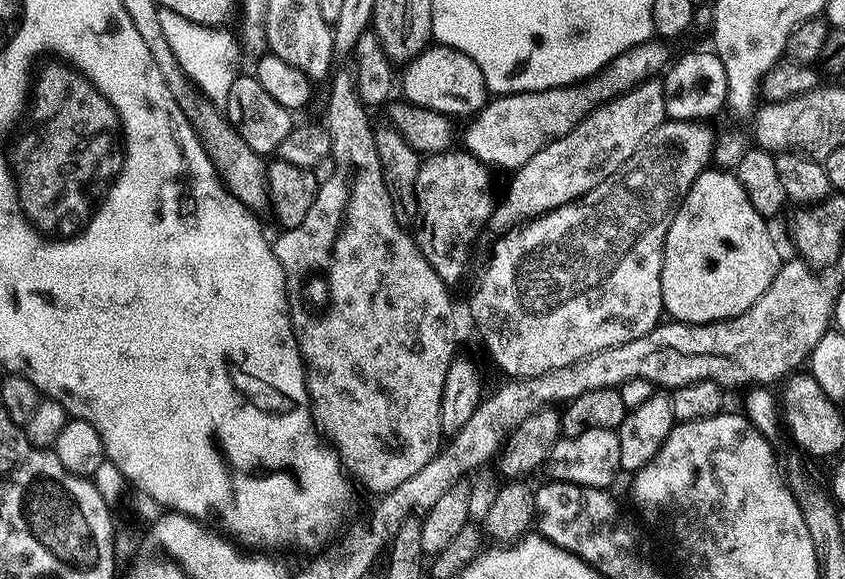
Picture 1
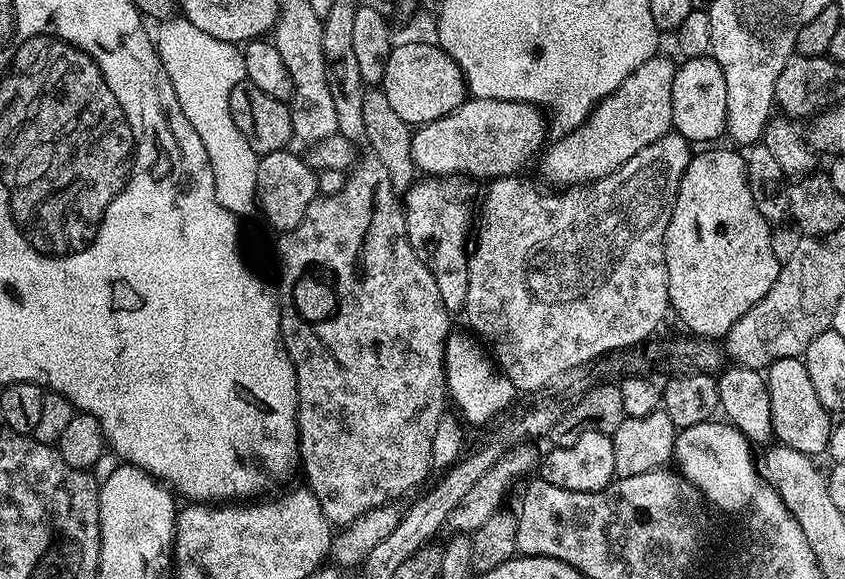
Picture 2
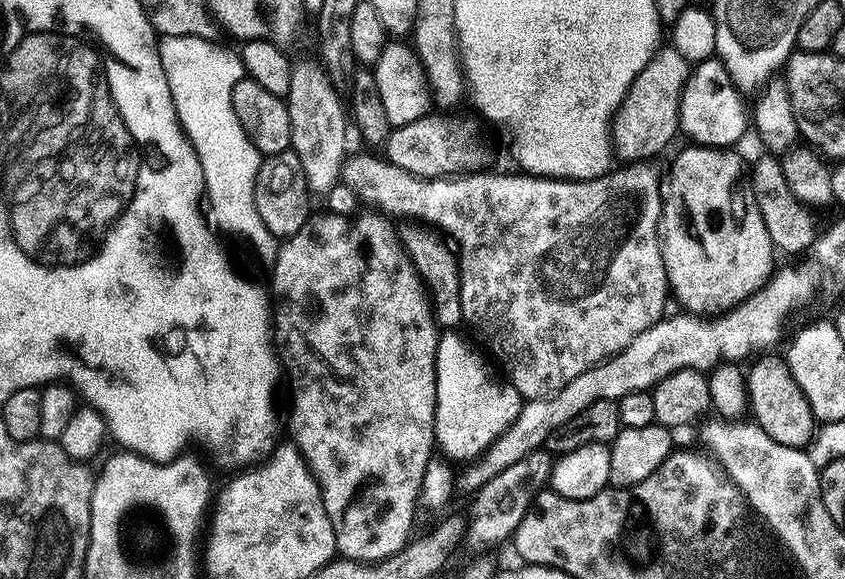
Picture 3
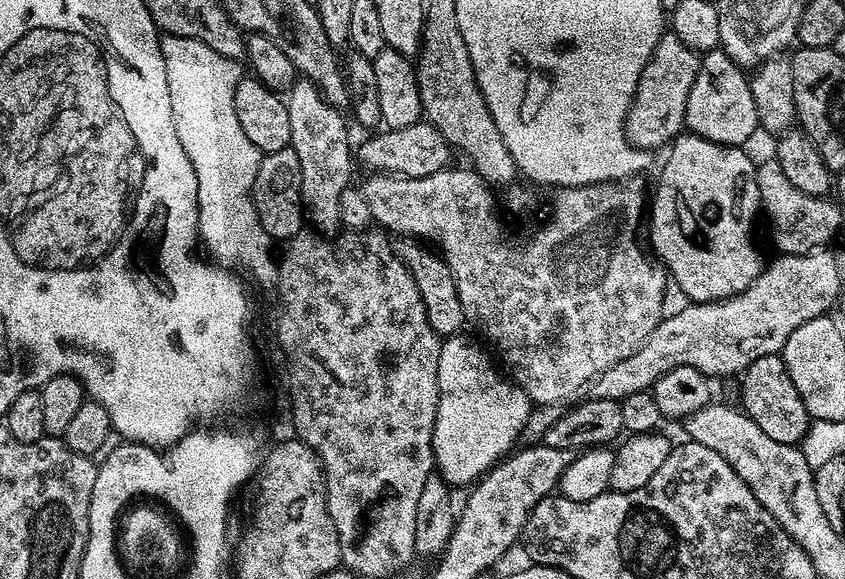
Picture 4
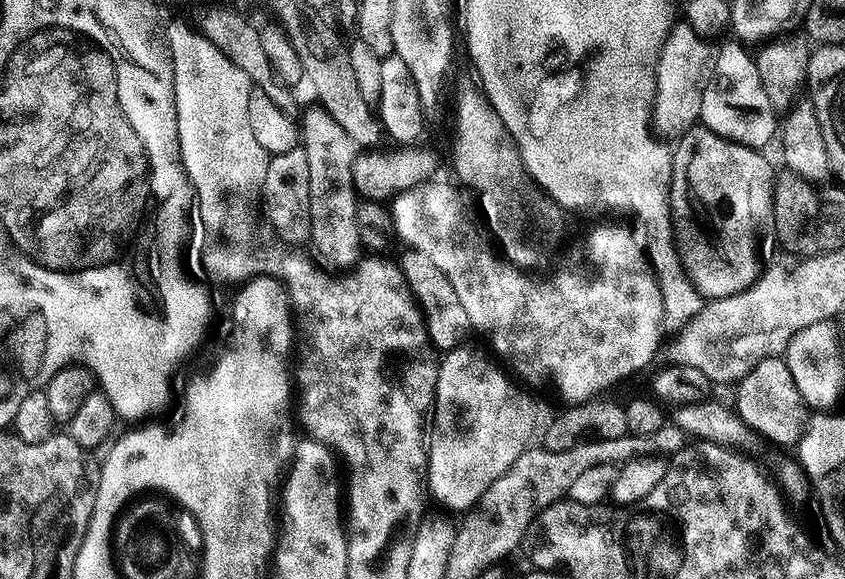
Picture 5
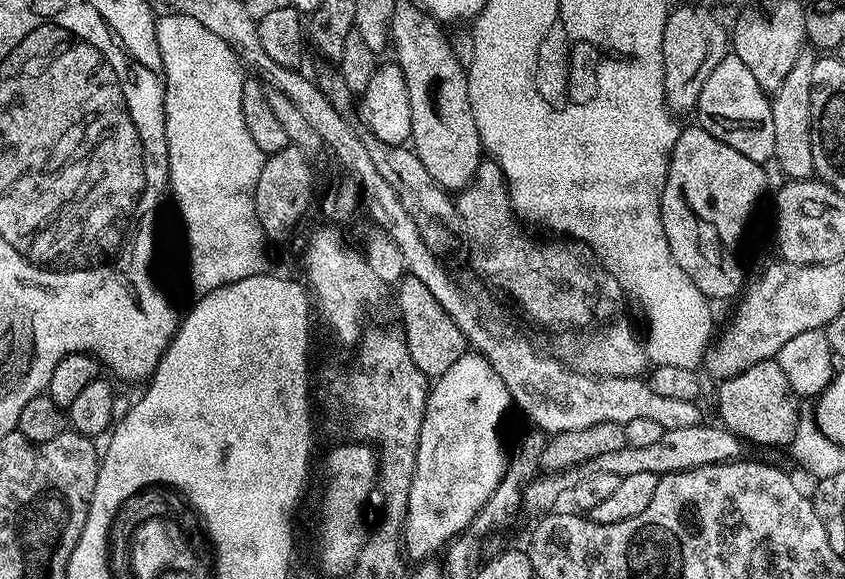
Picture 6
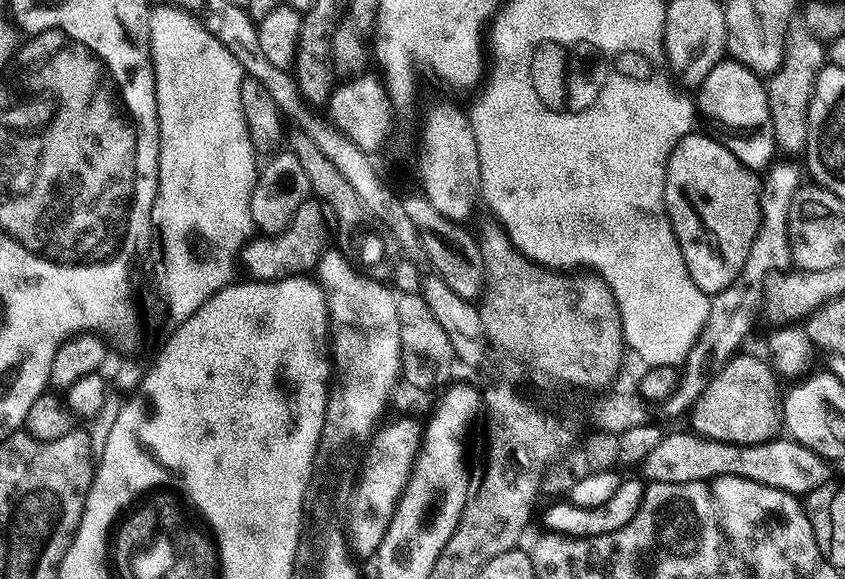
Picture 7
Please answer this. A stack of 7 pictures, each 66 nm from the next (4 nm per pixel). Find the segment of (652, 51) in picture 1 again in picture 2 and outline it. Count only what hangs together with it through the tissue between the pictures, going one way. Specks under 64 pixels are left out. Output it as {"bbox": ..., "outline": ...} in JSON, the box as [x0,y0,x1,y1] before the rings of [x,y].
{"bbox":[412,98,546,182],"outline":[[[468,98],[453,112],[428,124],[419,125],[412,134],[412,157],[417,169],[432,178],[453,178],[452,176],[481,176],[484,182],[499,180],[502,176],[515,176],[520,167],[541,151],[544,142],[546,116],[535,104],[494,100],[492,98]]]}

